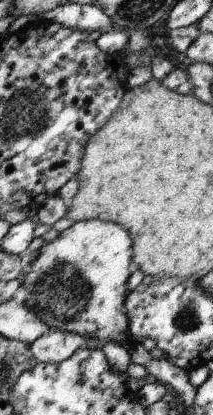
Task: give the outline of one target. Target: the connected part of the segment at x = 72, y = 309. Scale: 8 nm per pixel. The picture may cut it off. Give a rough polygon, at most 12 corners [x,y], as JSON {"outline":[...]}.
{"outline":[[76,221],[26,263],[50,330],[129,346],[132,241]]}

